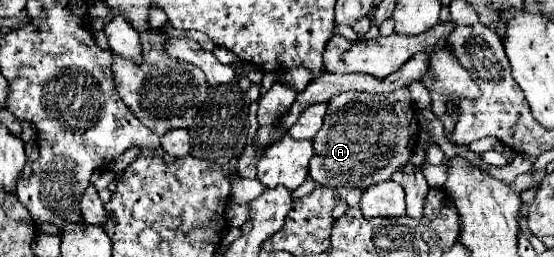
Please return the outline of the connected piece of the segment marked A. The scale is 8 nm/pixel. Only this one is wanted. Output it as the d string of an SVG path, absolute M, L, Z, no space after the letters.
M407 87L383 95L359 91L341 93L327 103L323 127L313 137L315 155L309 165L309 177L319 185L359 189L389 181L411 159L417 145L415 131L415 107Z

